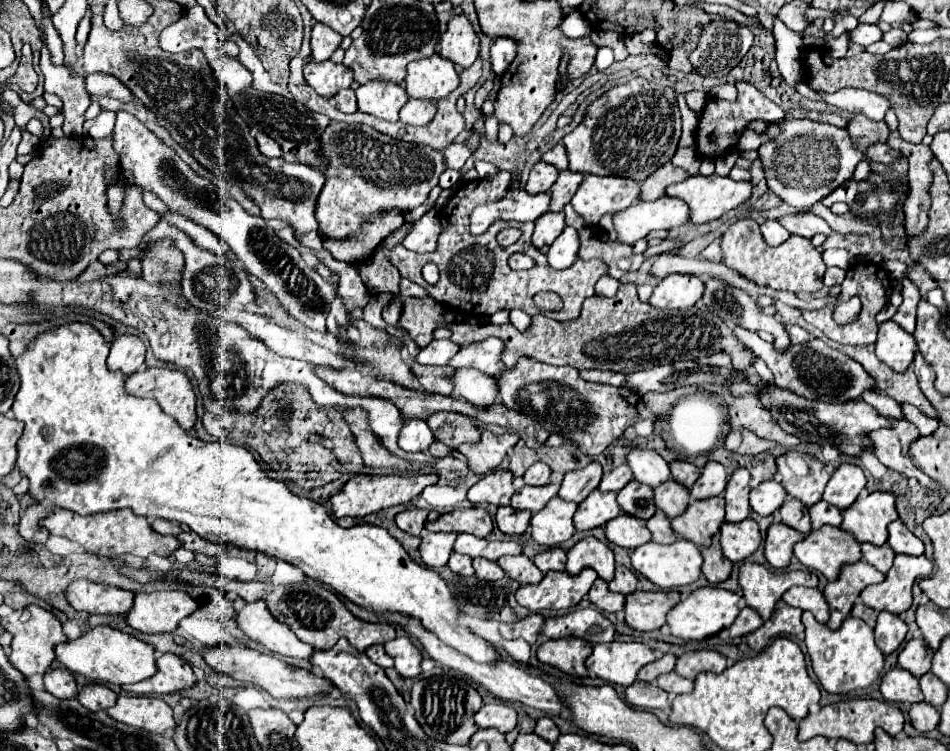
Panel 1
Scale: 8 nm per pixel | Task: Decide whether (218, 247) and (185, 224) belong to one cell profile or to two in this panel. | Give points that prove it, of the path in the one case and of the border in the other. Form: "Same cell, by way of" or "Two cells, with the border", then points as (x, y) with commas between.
Same cell, by way of (202, 235)

